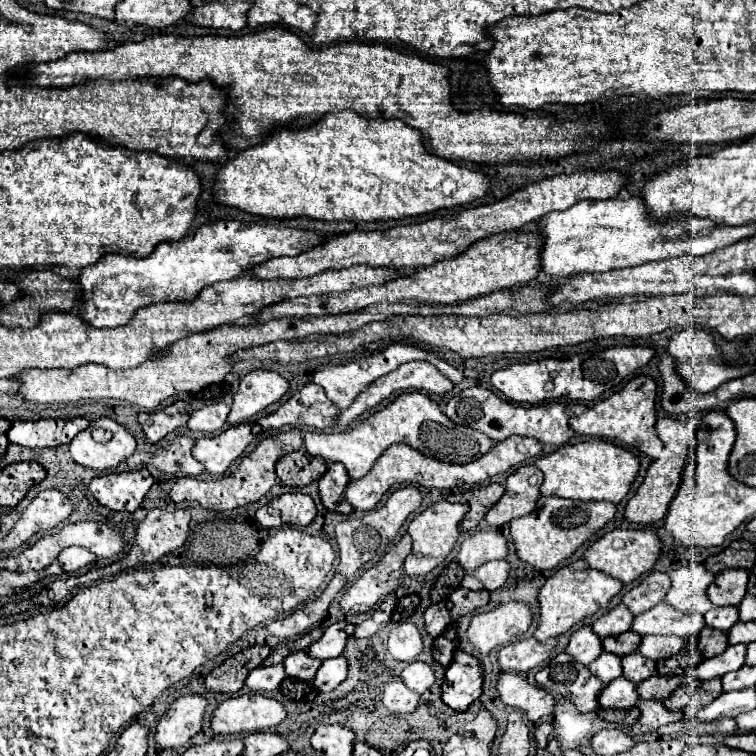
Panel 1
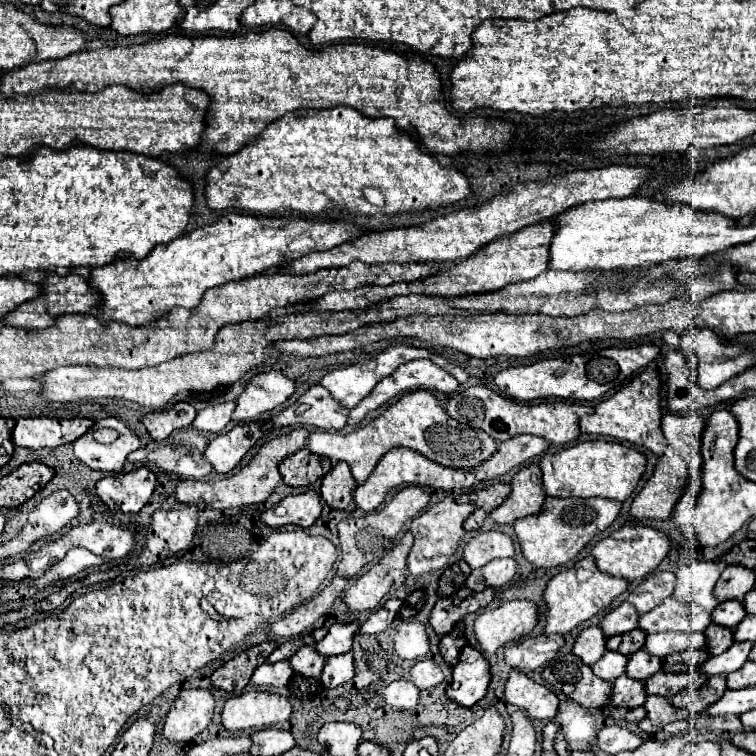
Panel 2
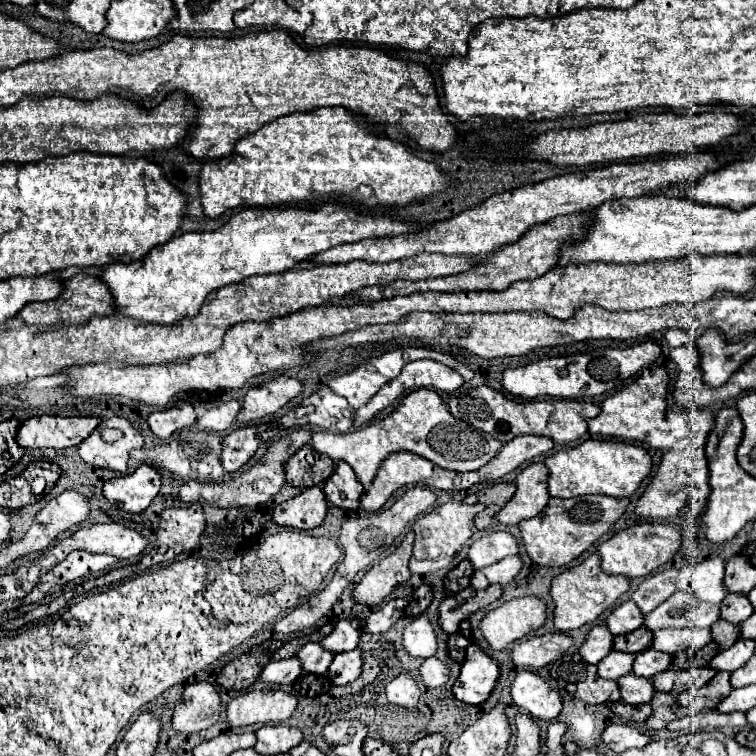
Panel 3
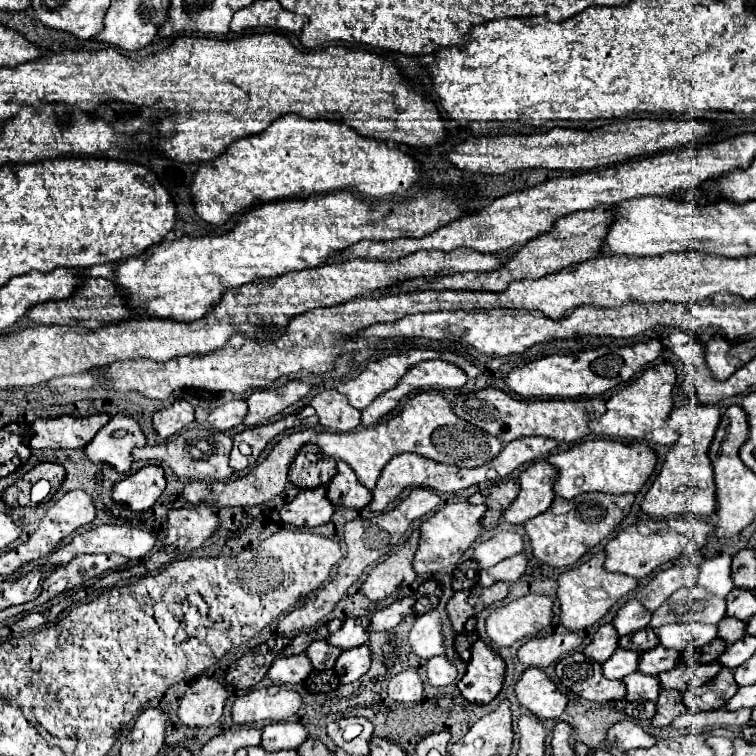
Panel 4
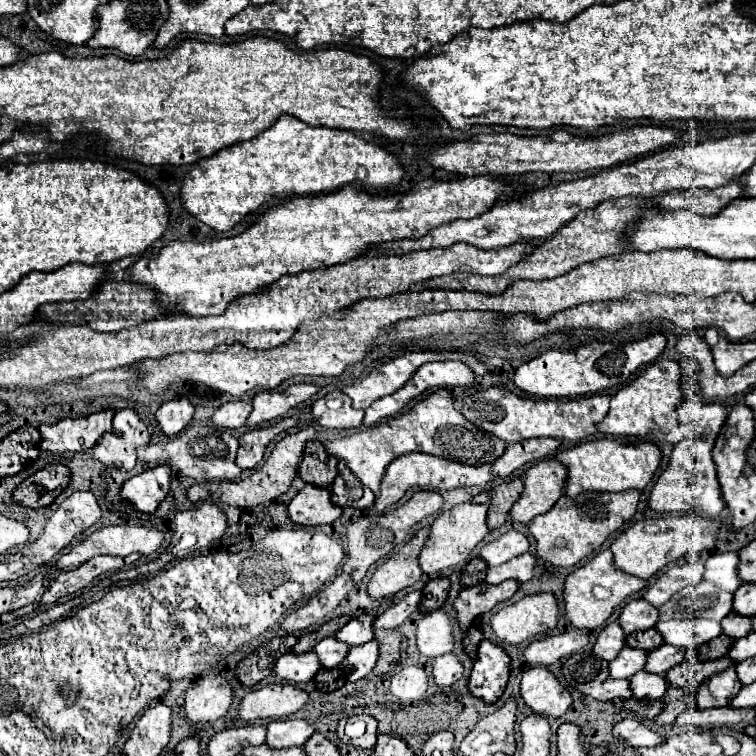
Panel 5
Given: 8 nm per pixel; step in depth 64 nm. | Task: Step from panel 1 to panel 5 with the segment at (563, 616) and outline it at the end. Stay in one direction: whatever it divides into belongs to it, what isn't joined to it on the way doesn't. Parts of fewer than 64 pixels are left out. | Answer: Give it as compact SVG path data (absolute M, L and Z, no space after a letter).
M604 550L596 558L592 558L590 562L586 562L582 568L574 570L566 578L566 588L564 588L566 620L574 628L582 628L582 630L600 628L610 618L610 614L614 612L614 608L618 604L622 604L630 594L636 594L636 592L644 590L646 584L648 584L648 580L636 578L632 574L626 574L626 572L618 570L614 566L612 552L610 550Z

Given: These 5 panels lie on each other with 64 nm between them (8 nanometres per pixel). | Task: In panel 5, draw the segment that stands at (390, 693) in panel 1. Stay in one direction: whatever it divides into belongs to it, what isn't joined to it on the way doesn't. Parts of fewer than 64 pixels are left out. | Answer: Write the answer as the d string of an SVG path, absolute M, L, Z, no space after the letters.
M404 666L392 676L392 694L400 700L418 700L428 690L428 676L420 666Z

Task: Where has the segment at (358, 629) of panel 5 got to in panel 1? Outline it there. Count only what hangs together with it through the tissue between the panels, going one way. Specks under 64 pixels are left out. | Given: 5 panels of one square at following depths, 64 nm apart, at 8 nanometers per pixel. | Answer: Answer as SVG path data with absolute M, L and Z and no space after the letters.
M336 622L336 624L328 626L324 630L324 636L308 648L308 654L312 658L320 658L320 660L336 658L336 656L340 656L344 652L348 638L350 638L348 622Z

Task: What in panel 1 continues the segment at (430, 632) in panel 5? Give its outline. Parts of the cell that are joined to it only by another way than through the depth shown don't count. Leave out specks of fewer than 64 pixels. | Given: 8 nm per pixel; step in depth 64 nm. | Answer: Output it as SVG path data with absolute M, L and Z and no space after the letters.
M402 622L396 628L392 628L388 638L388 652L396 660L416 660L416 656L422 650L424 650L422 634L414 624Z

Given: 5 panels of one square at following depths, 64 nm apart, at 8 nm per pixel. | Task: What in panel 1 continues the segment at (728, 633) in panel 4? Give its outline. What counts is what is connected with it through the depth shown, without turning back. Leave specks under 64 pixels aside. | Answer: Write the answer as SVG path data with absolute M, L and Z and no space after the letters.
M704 628L700 632L700 642L698 642L698 650L702 652L704 658L716 656L720 652L724 652L728 648L728 632L720 632L714 628Z

